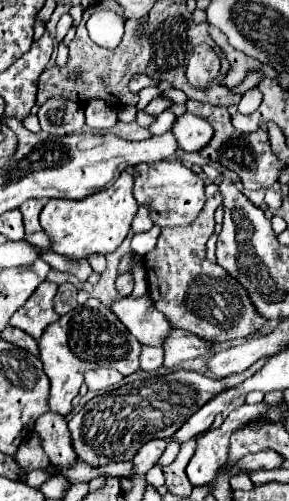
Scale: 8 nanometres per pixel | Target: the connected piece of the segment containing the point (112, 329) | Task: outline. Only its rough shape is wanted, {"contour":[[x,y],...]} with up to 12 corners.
{"contour":[[97,299],[49,325],[49,409],[67,417],[83,373],[131,375],[141,343]]}

